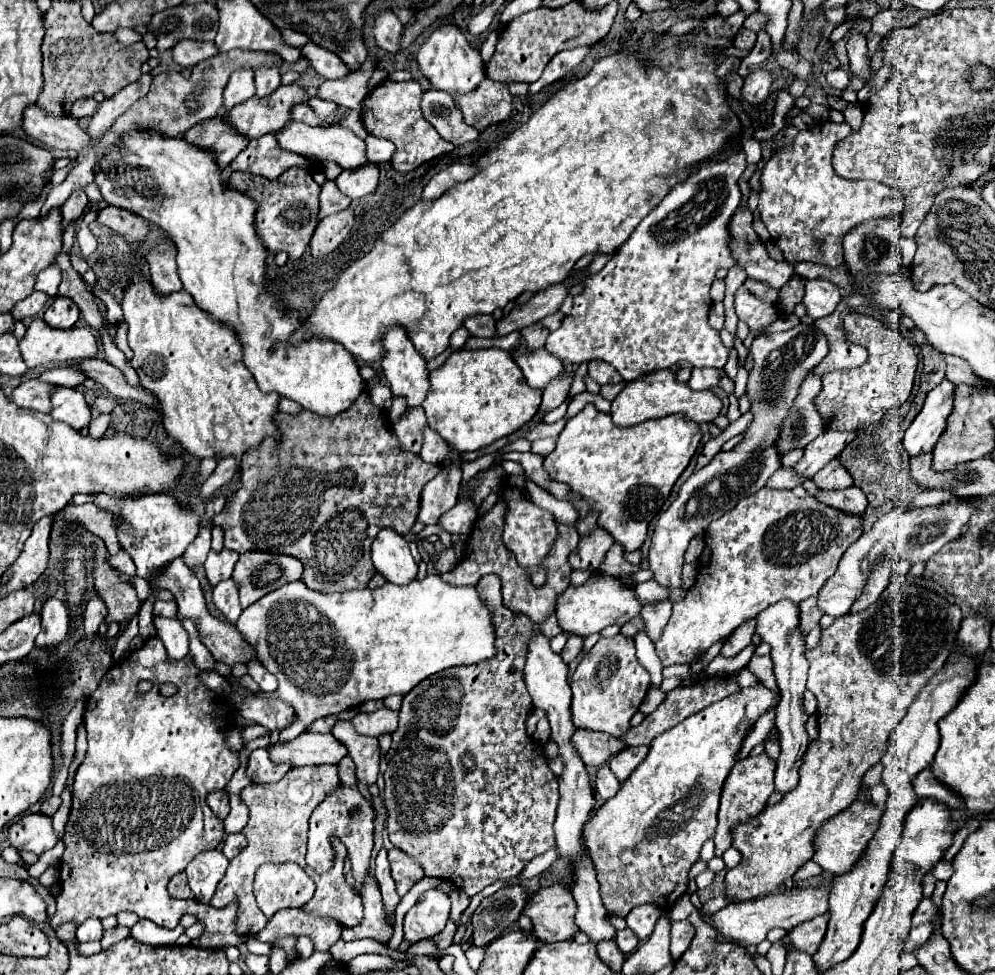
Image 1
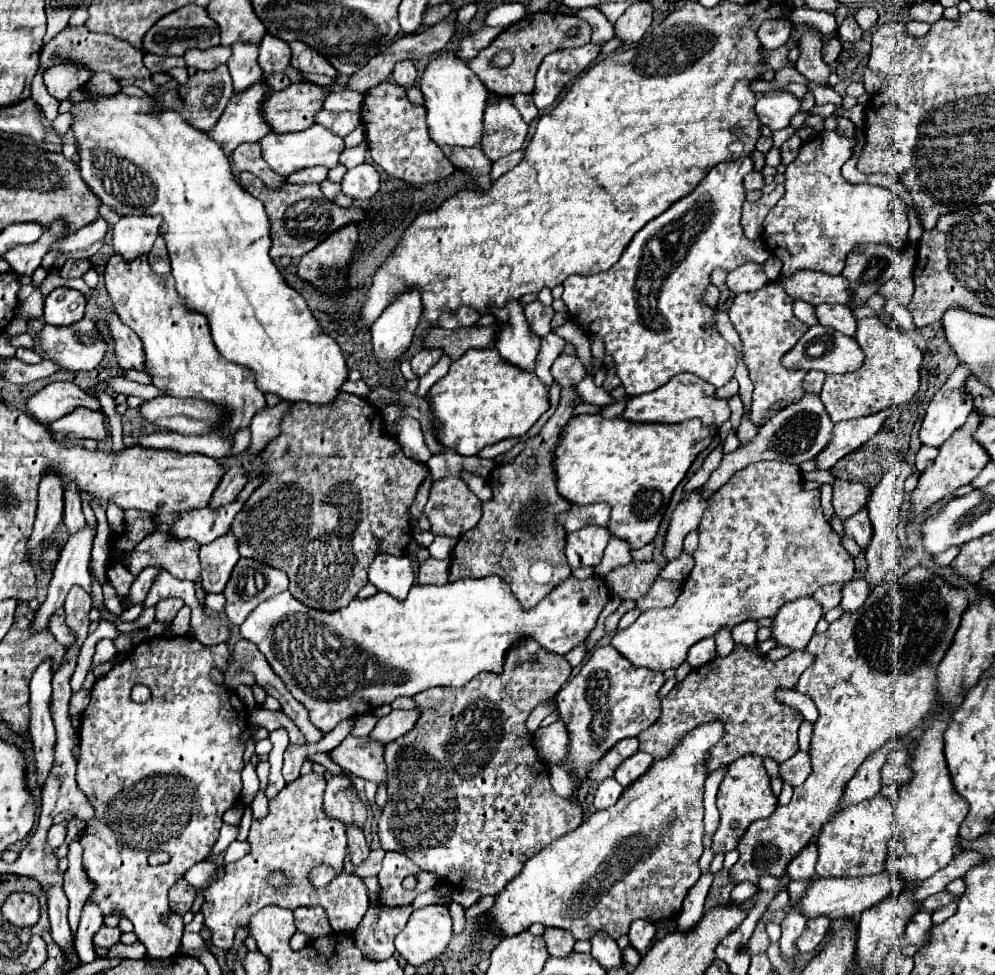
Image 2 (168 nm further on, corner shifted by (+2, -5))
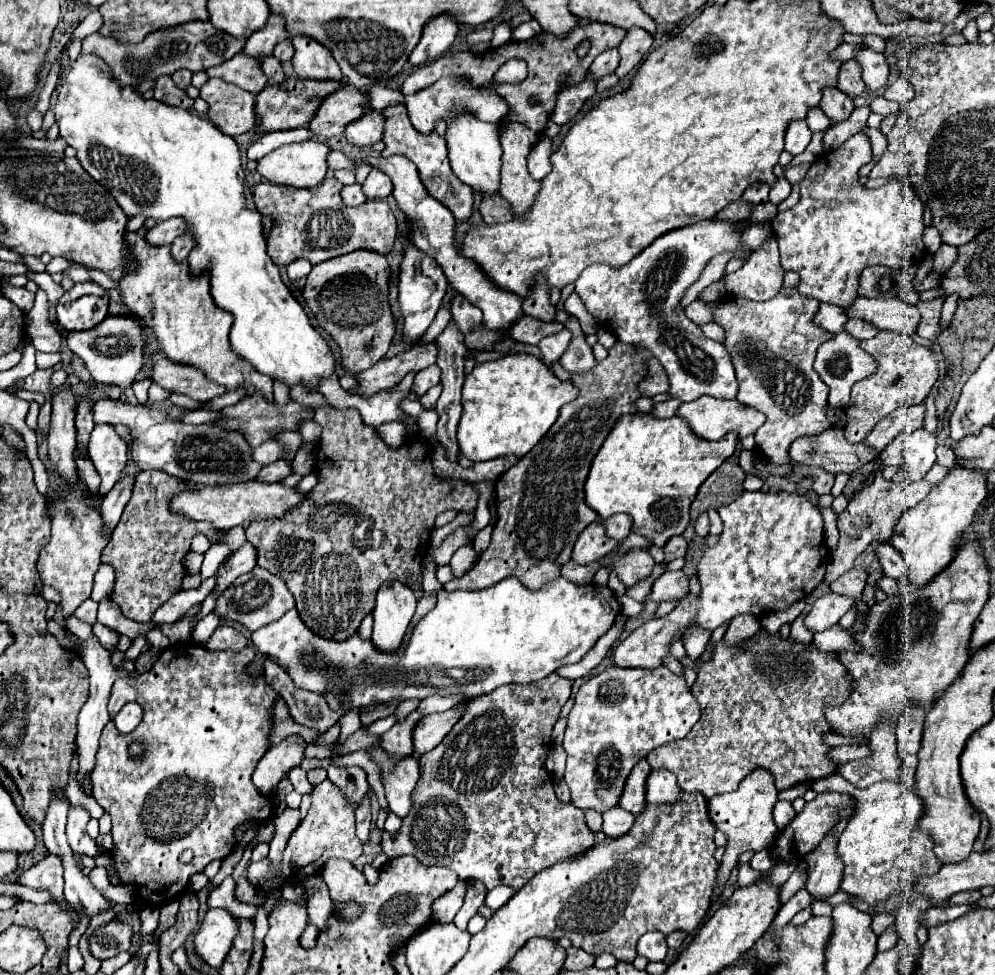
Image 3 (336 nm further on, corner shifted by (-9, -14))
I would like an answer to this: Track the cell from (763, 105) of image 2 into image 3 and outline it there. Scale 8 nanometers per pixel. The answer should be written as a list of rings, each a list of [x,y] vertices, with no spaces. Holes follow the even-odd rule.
[[[793,121],[787,127],[787,135],[785,135],[785,151],[791,155],[799,155],[805,151],[805,147],[811,141],[811,131],[807,127],[805,121]]]

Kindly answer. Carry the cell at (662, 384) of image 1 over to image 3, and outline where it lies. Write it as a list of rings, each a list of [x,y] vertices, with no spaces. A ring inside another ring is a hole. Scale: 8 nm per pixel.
[[[699,397],[679,407],[679,417],[687,419],[693,433],[717,441],[729,431],[737,431],[739,437],[753,435],[763,423],[765,415],[755,407],[743,405],[737,399],[723,401],[715,397]]]

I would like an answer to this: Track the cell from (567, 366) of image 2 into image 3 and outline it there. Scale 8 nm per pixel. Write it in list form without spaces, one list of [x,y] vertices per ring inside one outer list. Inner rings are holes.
[[[573,337],[569,347],[565,349],[565,355],[561,355],[561,365],[569,373],[587,373],[595,367],[595,357],[591,347],[585,343],[585,337]]]

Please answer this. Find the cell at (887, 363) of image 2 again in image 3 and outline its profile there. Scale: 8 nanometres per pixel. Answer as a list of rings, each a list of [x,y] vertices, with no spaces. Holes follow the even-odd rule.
[[[879,331],[877,337],[861,341],[861,347],[875,359],[877,371],[871,377],[855,383],[851,389],[851,399],[847,405],[851,419],[845,427],[845,437],[849,443],[861,443],[865,435],[869,435],[869,431],[895,409],[923,403],[939,377],[939,365],[933,351],[929,347],[917,345],[907,335]]]

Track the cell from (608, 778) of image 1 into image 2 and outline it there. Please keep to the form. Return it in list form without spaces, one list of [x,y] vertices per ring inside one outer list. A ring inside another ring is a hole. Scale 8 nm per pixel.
[[[606,778],[606,782],[598,784],[596,796],[594,796],[594,806],[596,806],[598,810],[604,810],[604,808],[612,806],[612,804],[620,798],[622,790],[624,790],[624,788],[622,788],[614,778]]]

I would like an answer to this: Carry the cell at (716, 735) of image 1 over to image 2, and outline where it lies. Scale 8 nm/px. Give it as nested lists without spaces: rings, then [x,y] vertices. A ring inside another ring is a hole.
[[[722,722],[696,726],[682,738],[682,742],[678,742],[678,748],[674,748],[666,760],[656,760],[654,766],[650,766],[650,770],[634,782],[634,786],[626,786],[622,798],[614,806],[594,812],[576,830],[564,834],[540,854],[530,858],[522,872],[500,892],[494,908],[490,908],[494,930],[500,928],[504,936],[514,936],[530,924],[540,922],[544,926],[562,926],[572,932],[576,940],[588,940],[596,930],[604,930],[618,940],[638,918],[648,922],[676,918],[684,896],[700,878],[698,860],[704,852],[702,796],[704,782],[708,778],[706,758],[716,742],[722,740],[722,734]]]

